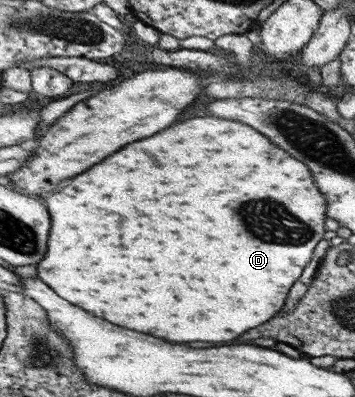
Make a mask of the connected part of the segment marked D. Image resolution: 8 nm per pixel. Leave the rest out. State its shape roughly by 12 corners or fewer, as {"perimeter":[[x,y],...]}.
{"perimeter":[[235,121],[49,195],[37,277],[109,323],[233,341],[325,232]]}

